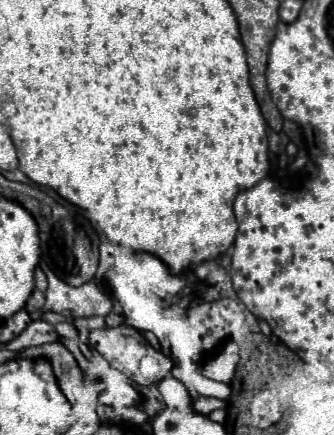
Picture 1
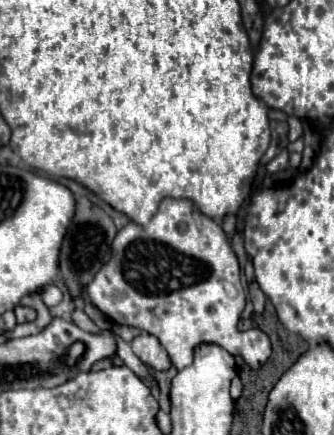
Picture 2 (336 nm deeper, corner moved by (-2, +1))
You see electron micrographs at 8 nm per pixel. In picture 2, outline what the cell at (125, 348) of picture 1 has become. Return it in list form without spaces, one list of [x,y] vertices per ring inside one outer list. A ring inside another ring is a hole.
[[[142,333],[132,341],[132,351],[154,371],[166,371],[172,367],[172,361],[166,349],[158,343],[158,339],[150,333]]]

